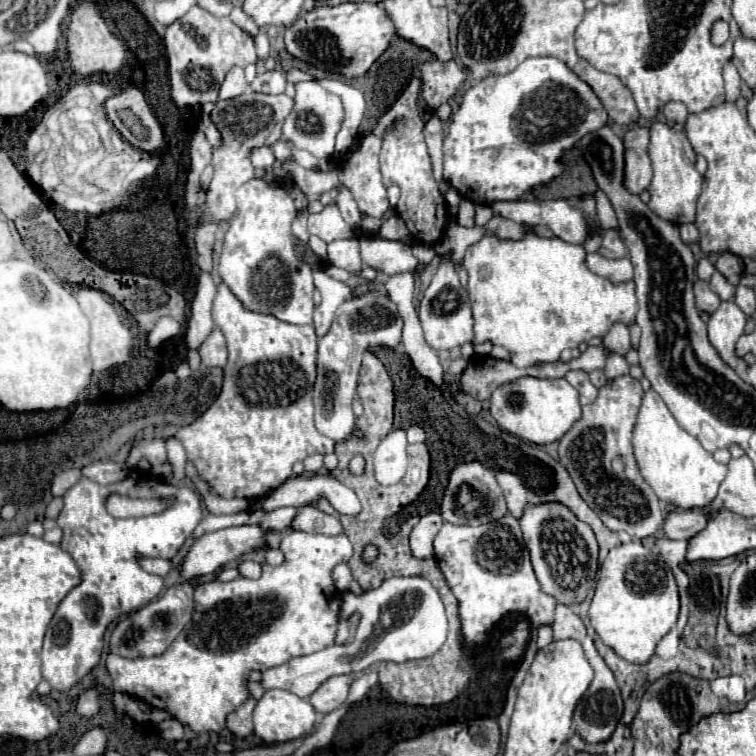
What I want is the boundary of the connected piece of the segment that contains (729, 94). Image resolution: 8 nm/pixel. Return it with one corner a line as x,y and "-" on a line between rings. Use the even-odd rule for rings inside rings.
726,63
726,67
724,67
724,81
726,81
726,99
736,101
740,97
742,79
732,63

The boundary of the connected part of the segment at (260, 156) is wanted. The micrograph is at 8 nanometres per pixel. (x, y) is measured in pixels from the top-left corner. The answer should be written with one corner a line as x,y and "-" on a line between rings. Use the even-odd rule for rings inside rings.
260,147
260,149
254,149
252,151
252,163
258,167
258,169
264,169
264,171
272,171
272,165
274,165
276,157
272,153
270,147

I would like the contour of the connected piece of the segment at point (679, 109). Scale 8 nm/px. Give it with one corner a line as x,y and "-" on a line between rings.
676,101
668,103
668,105
662,109
662,113
664,113
666,119
676,121
676,123
684,123
686,117
688,117
688,109
686,109
686,105
684,105
684,103
676,103

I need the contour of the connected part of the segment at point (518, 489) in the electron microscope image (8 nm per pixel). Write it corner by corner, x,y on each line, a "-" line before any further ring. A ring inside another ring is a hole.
498,471
496,479
500,483
500,487
504,489
504,497
508,503
508,511
510,515
514,515
516,519
522,517
526,505
528,505
528,497
526,497
526,487
522,483
522,479
514,473
506,473
506,471

